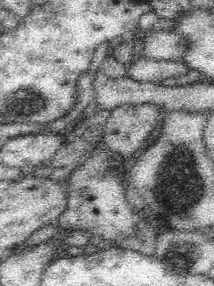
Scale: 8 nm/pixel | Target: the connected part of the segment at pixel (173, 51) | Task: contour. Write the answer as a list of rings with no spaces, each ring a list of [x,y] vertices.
[[[175,30],[157,31],[143,40],[143,56],[155,61],[180,61],[187,51],[187,38]]]

